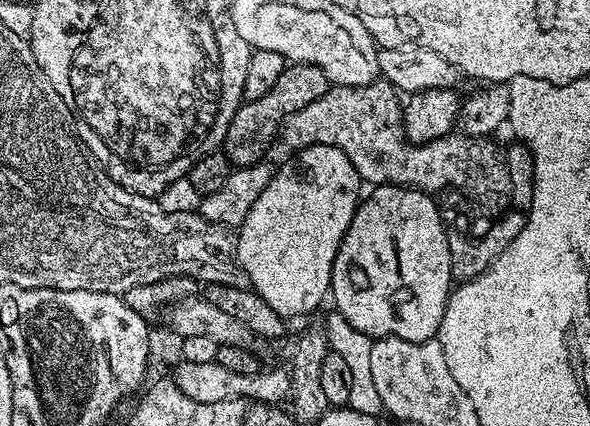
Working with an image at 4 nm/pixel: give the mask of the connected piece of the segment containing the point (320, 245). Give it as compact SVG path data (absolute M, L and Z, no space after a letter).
M315 144L295 153L293 164L275 169L272 181L258 194L258 202L250 206L250 214L241 222L236 242L236 260L248 275L248 284L279 316L304 316L312 312L329 295L332 286L332 267L338 246L350 226L361 199L362 181L350 158L334 146Z

